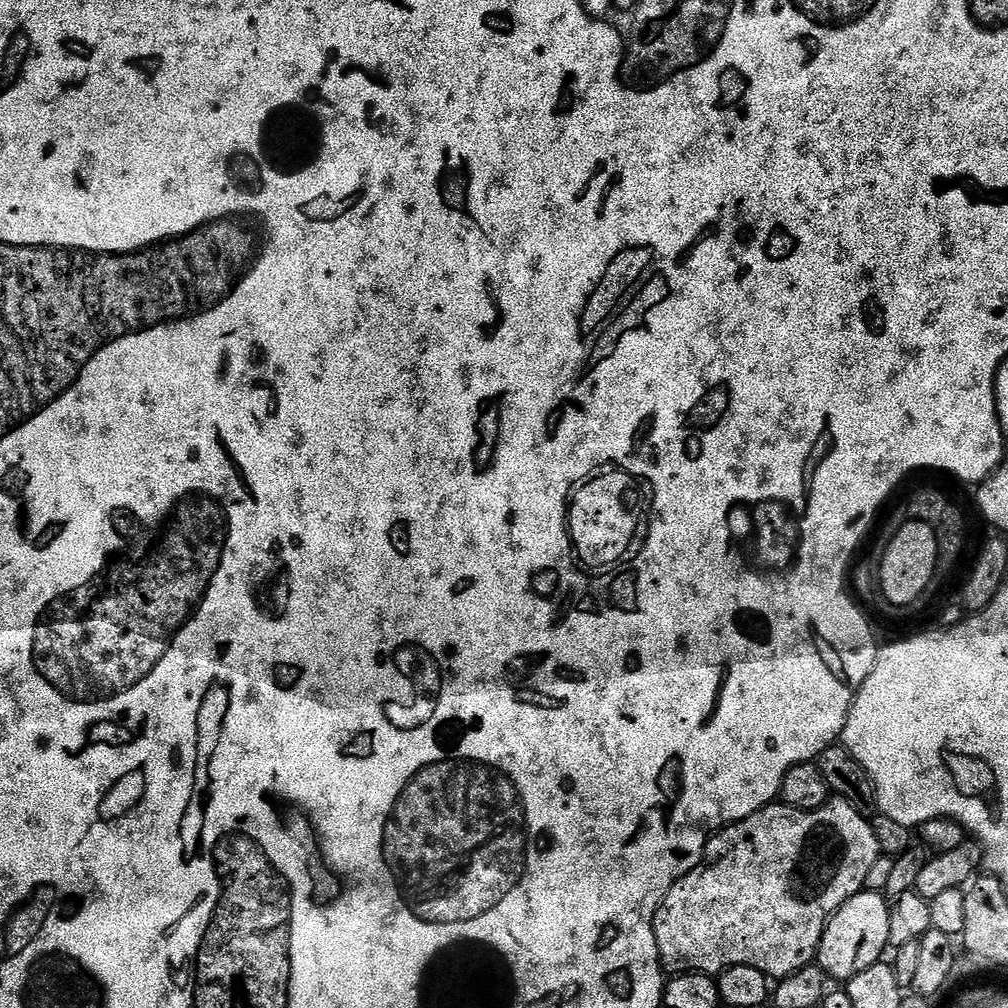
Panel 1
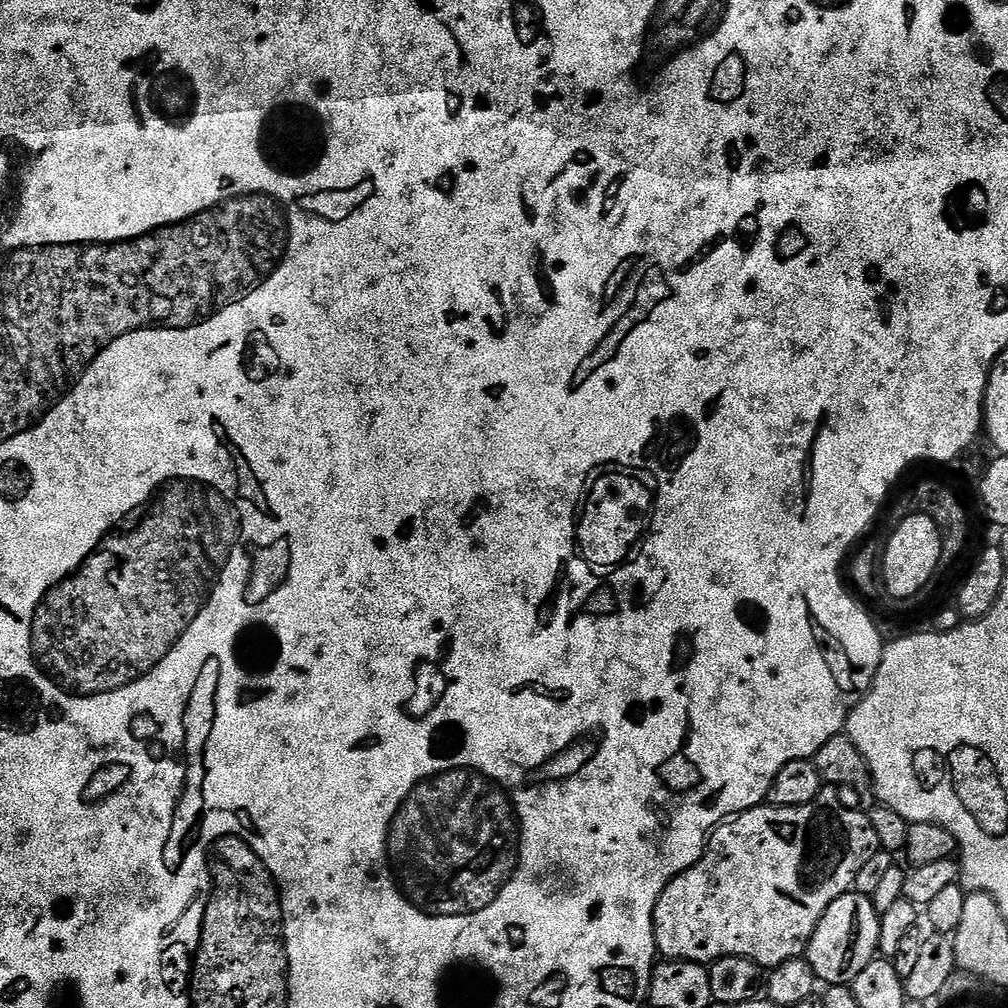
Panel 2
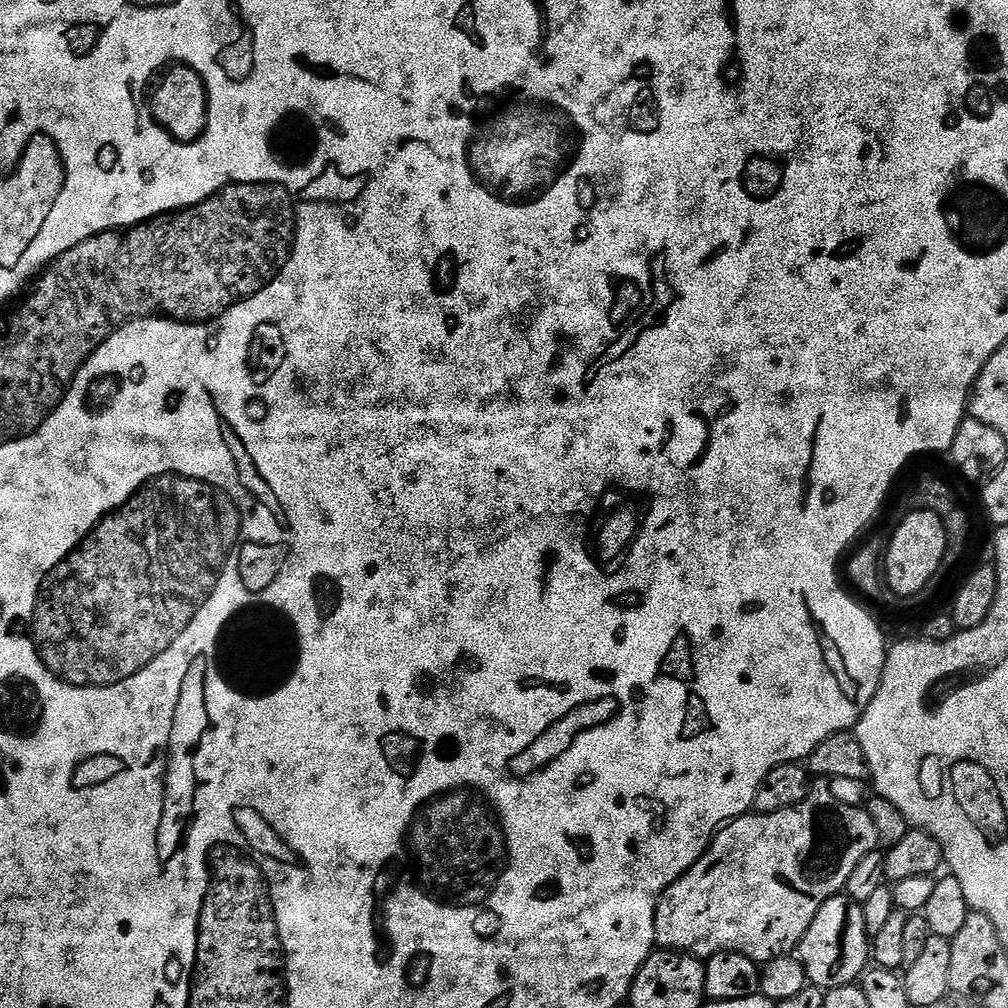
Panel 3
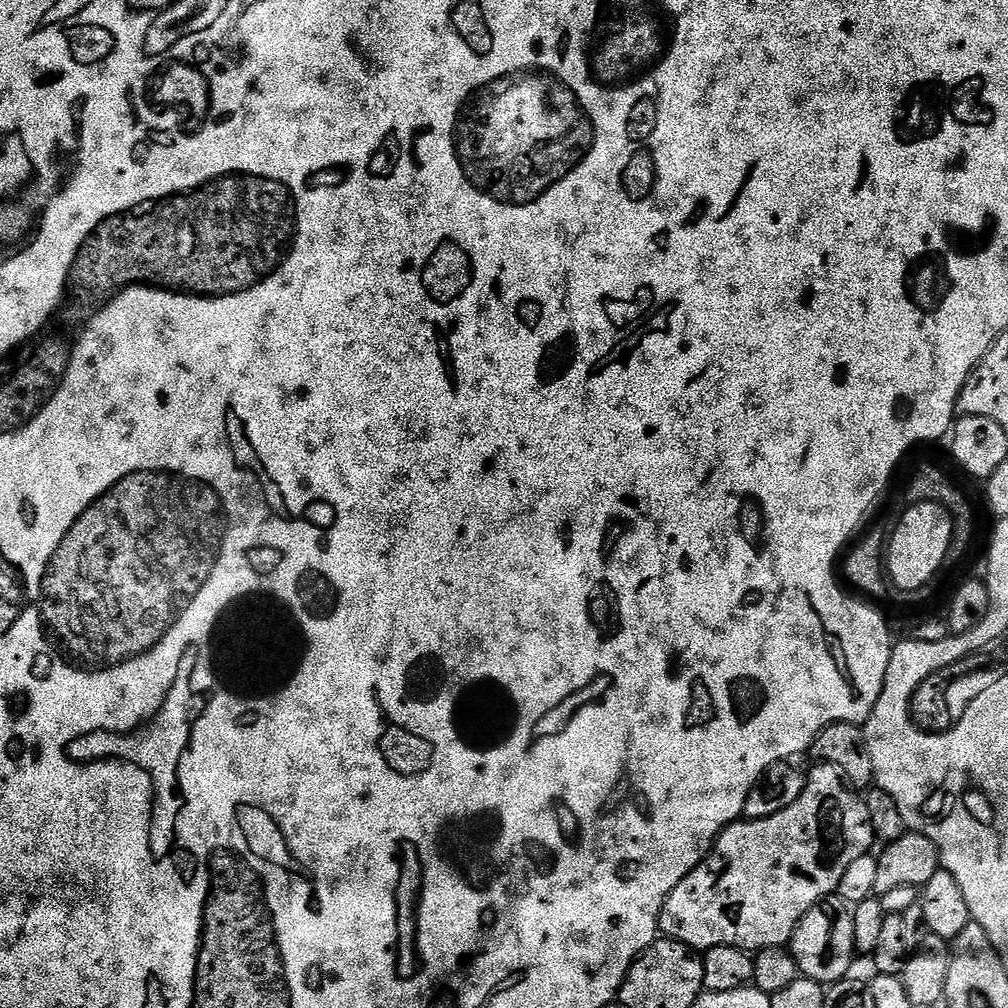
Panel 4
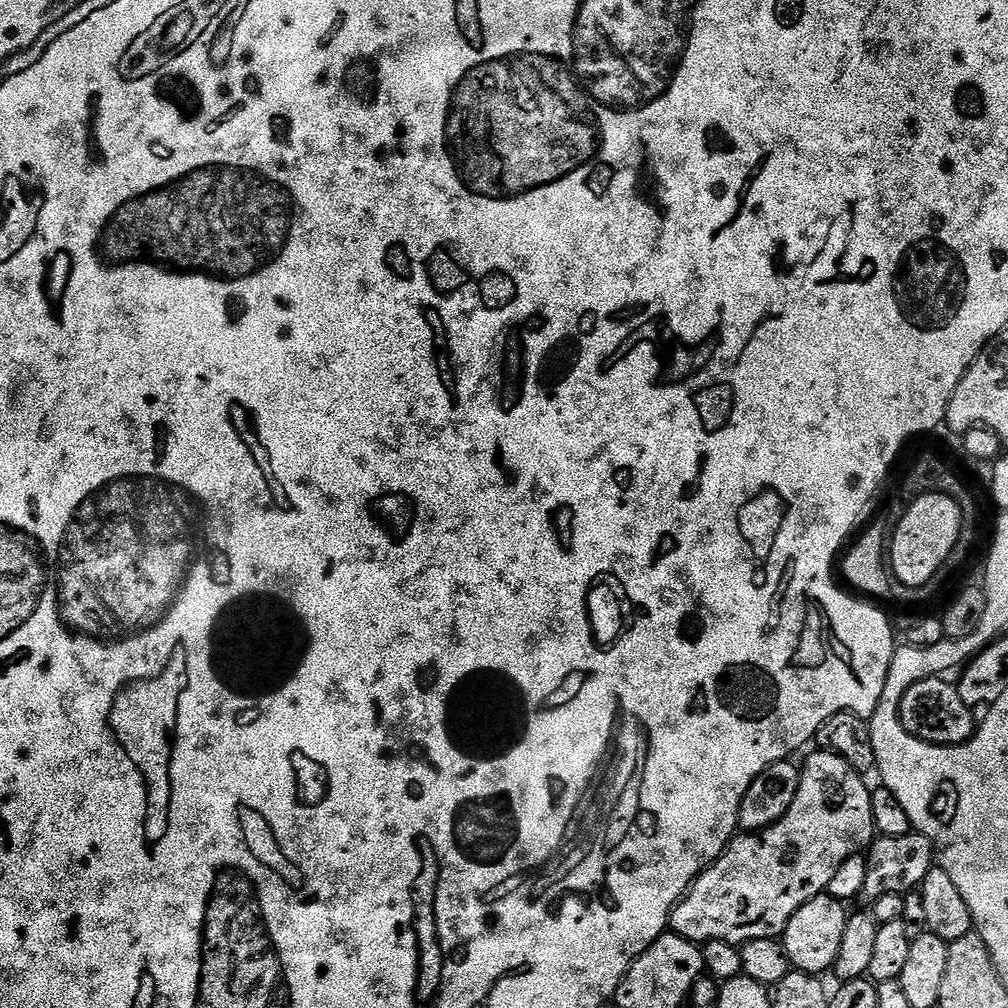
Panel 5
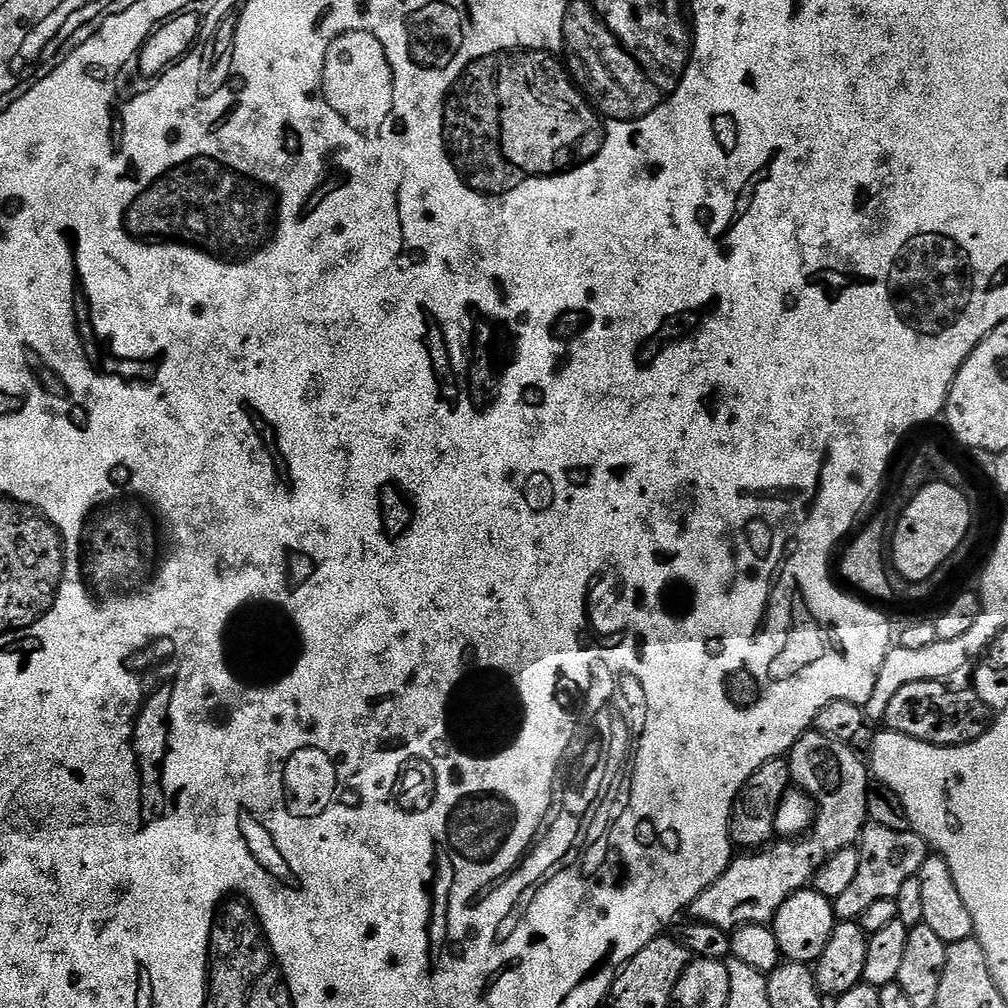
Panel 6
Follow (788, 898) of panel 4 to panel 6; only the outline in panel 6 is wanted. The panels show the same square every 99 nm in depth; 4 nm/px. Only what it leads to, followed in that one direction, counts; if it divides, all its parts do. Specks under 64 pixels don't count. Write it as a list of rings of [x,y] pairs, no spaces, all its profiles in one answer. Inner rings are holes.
[[[815,730],[804,733],[786,759],[795,787],[807,793],[815,805],[815,821],[807,834],[795,839],[781,839],[763,850],[740,854],[690,909],[693,921],[725,930],[747,924],[771,925],[778,910],[795,892],[803,892],[816,879],[816,872],[829,858],[859,841],[864,825],[869,823],[866,794],[870,772],[856,757],[855,747],[834,742]]]

